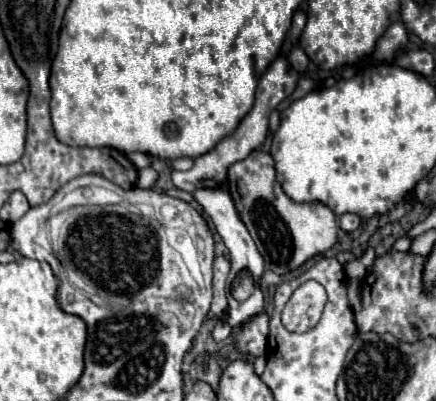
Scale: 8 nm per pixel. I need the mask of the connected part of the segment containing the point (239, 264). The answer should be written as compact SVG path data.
M196 189L196 191L194 191L194 197L196 197L196 201L204 207L206 215L214 221L216 231L220 233L222 241L224 241L226 247L228 247L230 263L232 263L232 269L230 269L230 281L236 277L236 273L240 273L242 269L246 269L246 271L254 277L254 281L258 283L260 277L262 277L264 271L266 271L266 265L264 265L264 259L262 259L262 255L258 253L256 245L254 245L254 239L250 237L246 225L244 225L242 219L238 217L238 211L236 211L236 207L234 207L232 197L230 197L226 191L222 191L222 189Z

